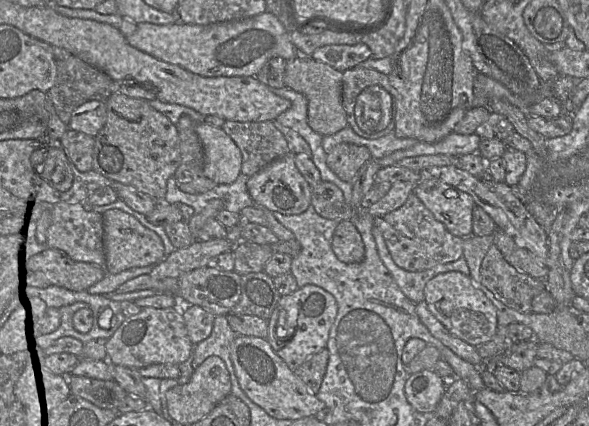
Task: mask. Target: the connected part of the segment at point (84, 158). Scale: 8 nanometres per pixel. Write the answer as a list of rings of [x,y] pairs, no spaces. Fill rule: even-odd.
[[[68,129],[59,140],[67,157],[80,172],[93,169],[94,137]]]

